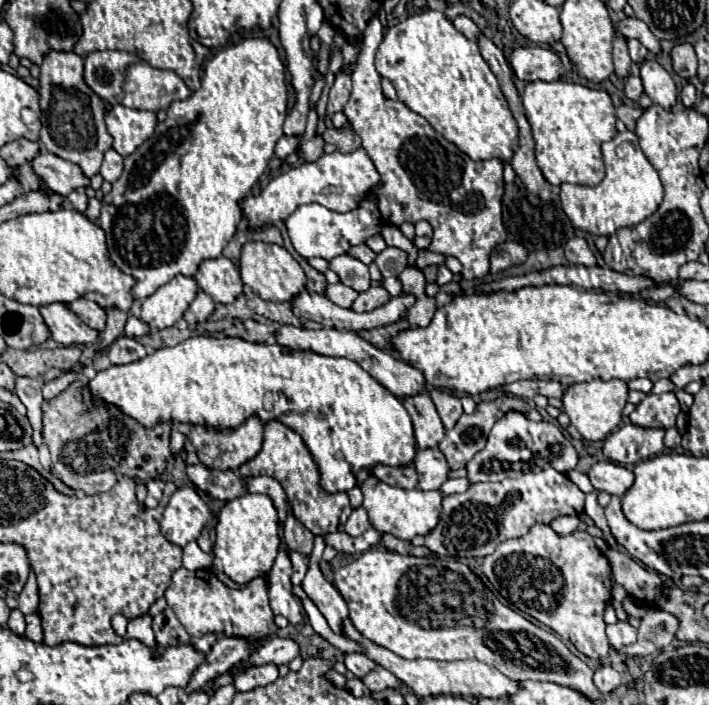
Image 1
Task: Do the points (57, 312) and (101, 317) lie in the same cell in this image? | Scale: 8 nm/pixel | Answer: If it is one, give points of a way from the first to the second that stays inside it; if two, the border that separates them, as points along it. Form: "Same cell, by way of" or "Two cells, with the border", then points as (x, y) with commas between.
Two cells, with the border (69, 305), (69, 308), (89, 328), (93, 328), (100, 335)

